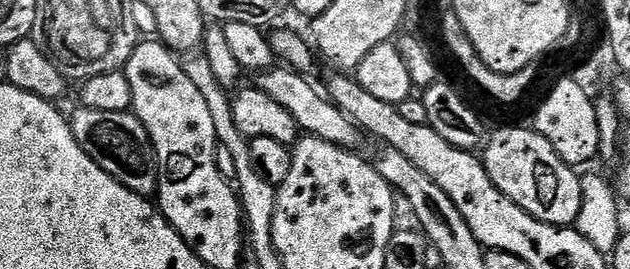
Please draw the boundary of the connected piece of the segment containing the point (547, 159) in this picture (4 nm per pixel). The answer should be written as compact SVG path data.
M506 126L494 135L491 133L480 154L482 167L488 172L492 184L496 184L508 200L520 204L520 208L536 216L536 220L544 220L544 224L553 226L573 227L580 216L582 203L579 171L560 160L556 148L552 148L538 130L526 126Z

